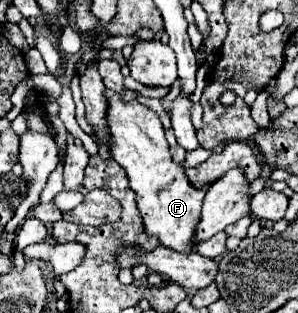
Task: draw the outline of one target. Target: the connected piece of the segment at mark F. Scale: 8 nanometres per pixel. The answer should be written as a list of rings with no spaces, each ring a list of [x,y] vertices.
[[[106,91],[108,97],[108,127],[112,133],[110,155],[112,159],[124,167],[130,187],[136,191],[138,209],[144,219],[144,231],[150,237],[156,237],[160,245],[170,247],[178,253],[194,251],[194,235],[200,223],[200,207],[202,199],[208,191],[206,187],[196,187],[186,179],[186,173],[180,165],[170,159],[170,147],[164,137],[164,127],[158,115],[138,103],[124,103],[118,93]]]

